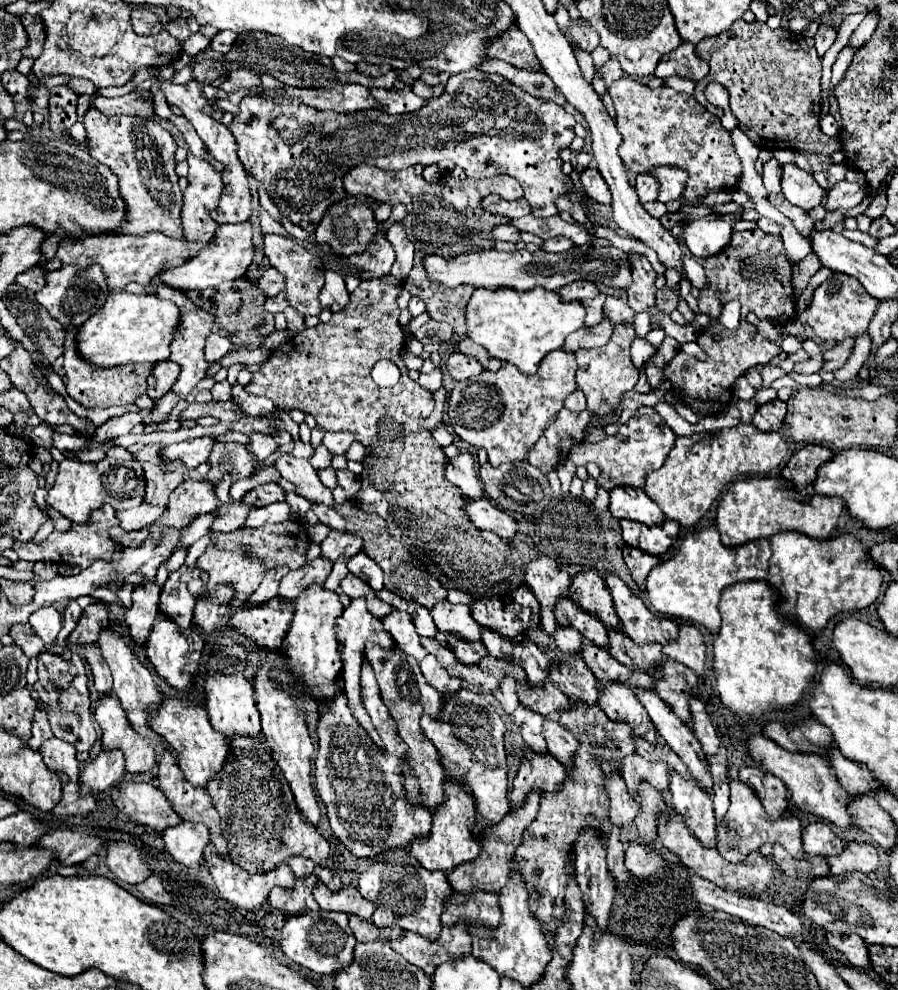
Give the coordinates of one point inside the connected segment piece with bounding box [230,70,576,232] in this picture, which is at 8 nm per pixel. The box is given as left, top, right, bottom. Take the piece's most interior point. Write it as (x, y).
(522, 135)

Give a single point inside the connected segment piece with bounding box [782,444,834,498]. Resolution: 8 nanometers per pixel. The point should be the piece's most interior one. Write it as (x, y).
(801, 470)

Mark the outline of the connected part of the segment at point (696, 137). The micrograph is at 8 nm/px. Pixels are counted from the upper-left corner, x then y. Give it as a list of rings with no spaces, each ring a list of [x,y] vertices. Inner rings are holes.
[[[620,78],[608,88],[614,106],[616,106],[616,126],[624,138],[620,146],[620,158],[626,168],[630,168],[636,174],[648,172],[648,168],[656,168],[660,164],[676,164],[678,168],[684,168],[690,178],[686,184],[686,190],[682,194],[682,206],[692,206],[696,202],[702,202],[710,192],[720,192],[720,190],[734,190],[740,182],[742,166],[740,158],[734,152],[734,144],[730,134],[722,128],[720,120],[710,114],[704,106],[696,102],[694,96],[676,92],[672,88],[648,88],[646,84],[640,84],[630,78]]]

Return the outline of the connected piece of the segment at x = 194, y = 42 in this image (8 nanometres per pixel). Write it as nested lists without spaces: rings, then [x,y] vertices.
[[[198,32],[198,34],[192,34],[192,36],[184,42],[184,52],[186,52],[188,56],[196,56],[202,48],[208,46],[208,42],[210,42],[210,40],[208,40],[204,34],[200,34],[200,32]]]

